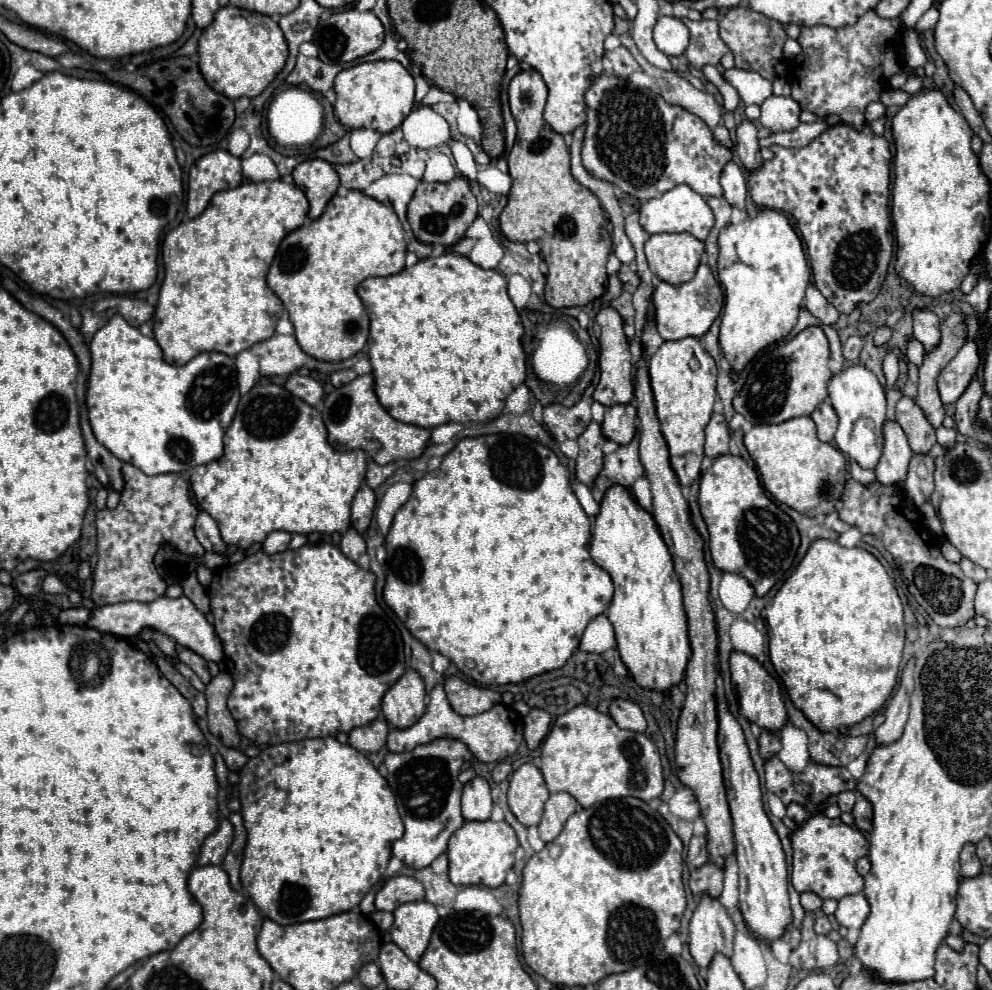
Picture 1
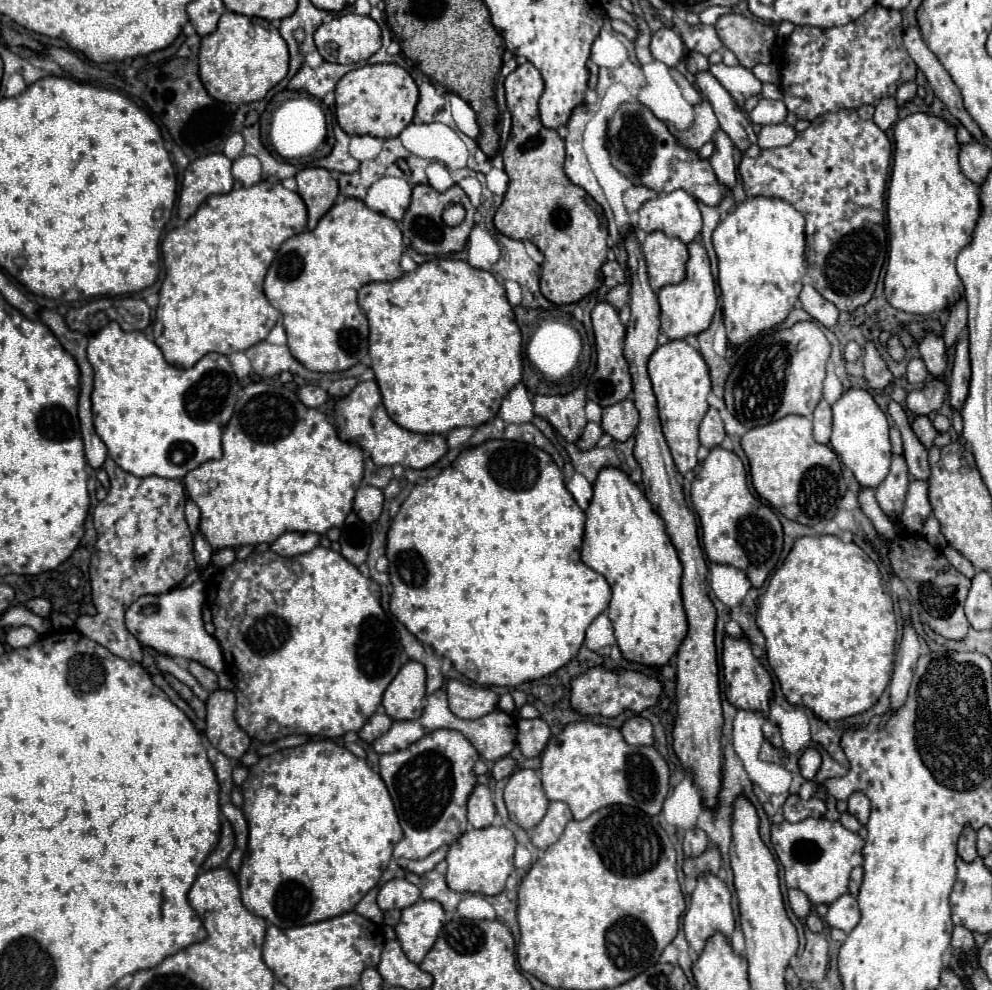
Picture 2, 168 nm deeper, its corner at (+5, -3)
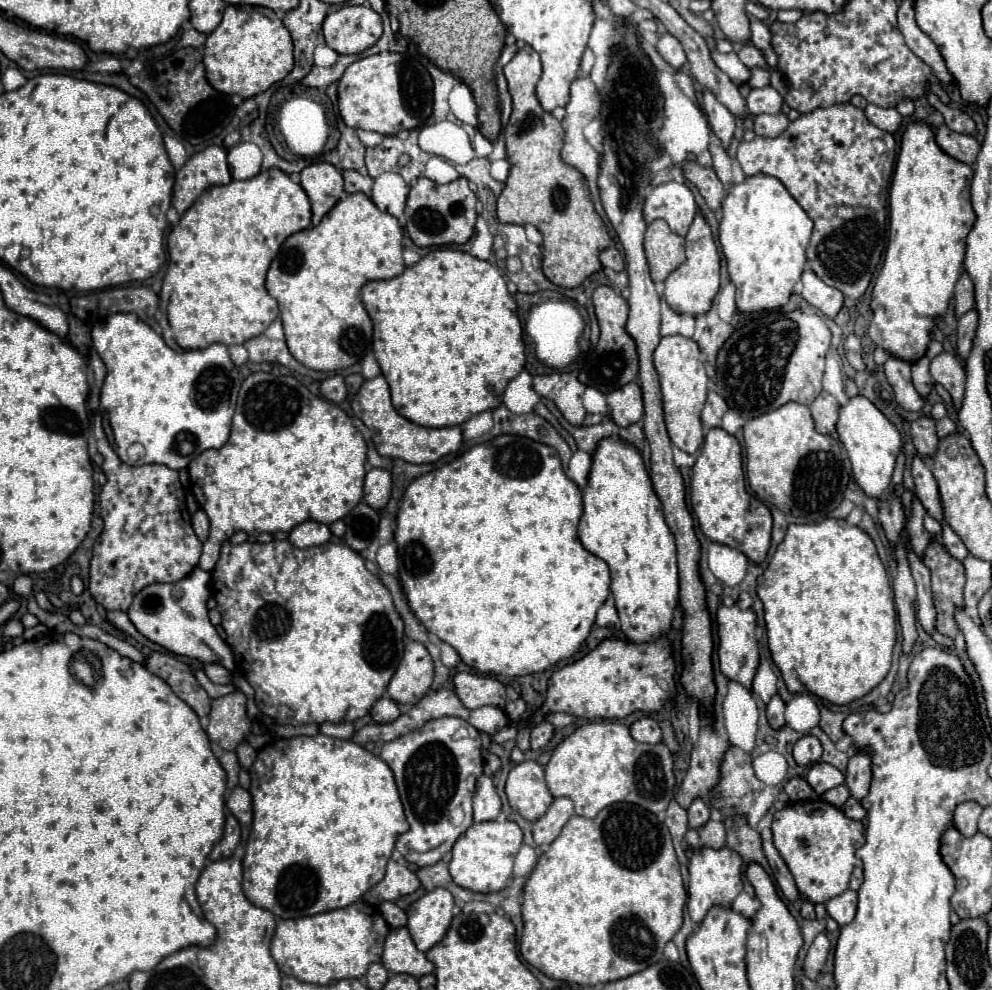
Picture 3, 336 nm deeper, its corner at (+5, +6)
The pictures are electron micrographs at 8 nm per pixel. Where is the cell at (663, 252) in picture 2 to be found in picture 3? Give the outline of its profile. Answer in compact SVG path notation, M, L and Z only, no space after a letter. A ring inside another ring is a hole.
M653 221L645 233L645 255L653 281L665 281L685 261L685 239L673 233L665 221Z

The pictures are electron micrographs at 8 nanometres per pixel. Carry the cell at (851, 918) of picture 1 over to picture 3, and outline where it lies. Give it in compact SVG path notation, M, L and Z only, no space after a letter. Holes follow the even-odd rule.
M847 889L841 895L829 899L825 903L825 907L827 907L829 917L833 917L843 927L843 925L851 923L853 917L855 917L855 911L857 911L857 893Z

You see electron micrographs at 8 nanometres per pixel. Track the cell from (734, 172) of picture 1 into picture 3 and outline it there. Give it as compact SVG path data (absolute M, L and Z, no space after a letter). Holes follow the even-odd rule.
M711 91L703 93L703 111L707 113L711 131L719 137L721 145L725 149L729 149L731 139L733 139L733 131L735 131L735 117L727 111L727 107L723 107L715 95Z

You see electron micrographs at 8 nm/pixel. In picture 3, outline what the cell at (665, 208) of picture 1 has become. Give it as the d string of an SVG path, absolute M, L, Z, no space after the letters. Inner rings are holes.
M669 181L653 187L643 205L643 217L647 223L655 219L667 221L669 229L677 235L687 235L697 215L697 203L691 189L685 183Z

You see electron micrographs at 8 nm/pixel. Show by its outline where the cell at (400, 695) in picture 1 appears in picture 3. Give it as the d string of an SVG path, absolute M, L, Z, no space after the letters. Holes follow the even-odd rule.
M409 641L403 659L387 685L389 697L399 705L415 705L433 683L433 663L421 643Z

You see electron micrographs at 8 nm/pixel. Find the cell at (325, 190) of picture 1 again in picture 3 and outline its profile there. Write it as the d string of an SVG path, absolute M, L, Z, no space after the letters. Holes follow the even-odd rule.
M311 163L301 171L301 187L311 201L313 225L317 225L343 195L343 177L331 163Z

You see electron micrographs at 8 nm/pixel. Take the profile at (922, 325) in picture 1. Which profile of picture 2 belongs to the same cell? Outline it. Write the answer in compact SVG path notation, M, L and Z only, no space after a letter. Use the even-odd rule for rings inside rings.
M929 334L921 344L919 344L919 354L927 364L927 370L931 376L935 378L943 378L945 376L945 368L947 368L947 350L943 344L943 338Z

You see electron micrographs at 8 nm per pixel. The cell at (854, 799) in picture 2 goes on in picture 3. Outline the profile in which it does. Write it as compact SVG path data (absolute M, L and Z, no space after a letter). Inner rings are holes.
M855 753L849 759L847 773L845 773L845 785L851 791L851 797L857 801L865 799L871 785L871 759L867 753Z

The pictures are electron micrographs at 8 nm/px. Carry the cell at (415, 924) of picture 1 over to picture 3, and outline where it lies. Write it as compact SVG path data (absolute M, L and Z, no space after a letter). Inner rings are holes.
M433 889L407 907L407 929L419 951L431 949L443 939L453 917L453 895L447 889Z

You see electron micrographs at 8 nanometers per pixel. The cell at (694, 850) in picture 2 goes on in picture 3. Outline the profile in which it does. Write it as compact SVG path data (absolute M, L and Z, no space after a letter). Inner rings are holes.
M695 799L691 803L691 807L687 809L687 813L689 813L689 827L691 829L701 829L709 821L709 817L711 817L709 811L711 811L711 807L705 801Z

